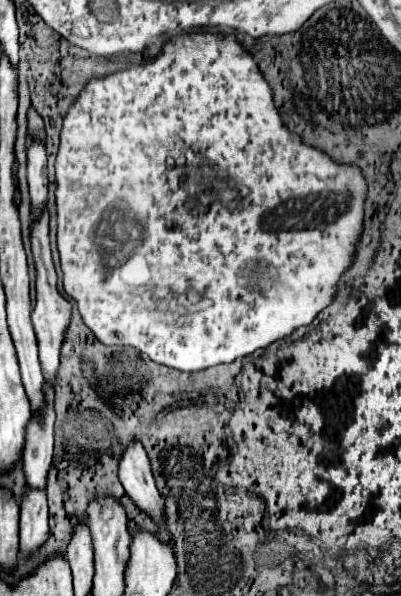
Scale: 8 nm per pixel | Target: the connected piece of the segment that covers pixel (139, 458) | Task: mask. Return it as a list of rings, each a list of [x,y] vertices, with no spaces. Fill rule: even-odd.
[[[135,439],[121,453],[119,479],[121,479],[121,485],[125,487],[125,493],[133,499],[133,503],[137,507],[141,507],[143,511],[147,511],[159,523],[161,537],[167,537],[167,541],[169,539],[173,541],[171,533],[163,527],[163,521],[161,521],[163,499],[161,499],[161,493],[155,487],[147,453],[145,453],[143,445]]]

